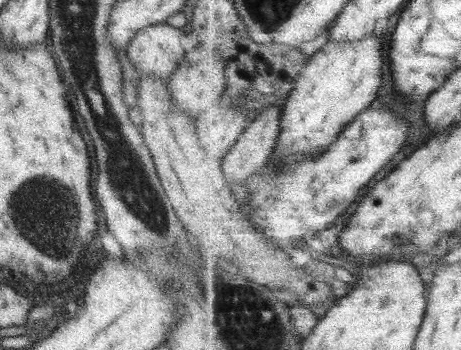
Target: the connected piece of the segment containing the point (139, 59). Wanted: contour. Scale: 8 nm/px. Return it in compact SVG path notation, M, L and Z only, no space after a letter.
M158 23L141 28L126 54L137 72L168 80L187 53L189 42L187 31Z

